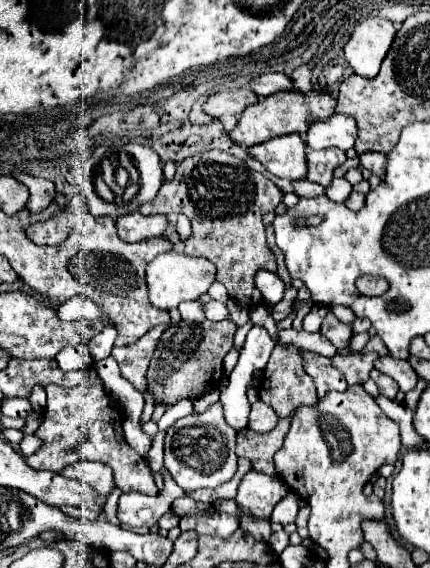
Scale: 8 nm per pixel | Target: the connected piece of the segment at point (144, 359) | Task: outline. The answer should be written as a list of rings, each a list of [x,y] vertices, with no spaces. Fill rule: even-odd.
[[[156,326],[152,332],[146,333],[136,344],[112,350],[112,356],[118,360],[122,376],[142,393],[147,389],[147,370],[164,330],[166,330],[164,326]]]

